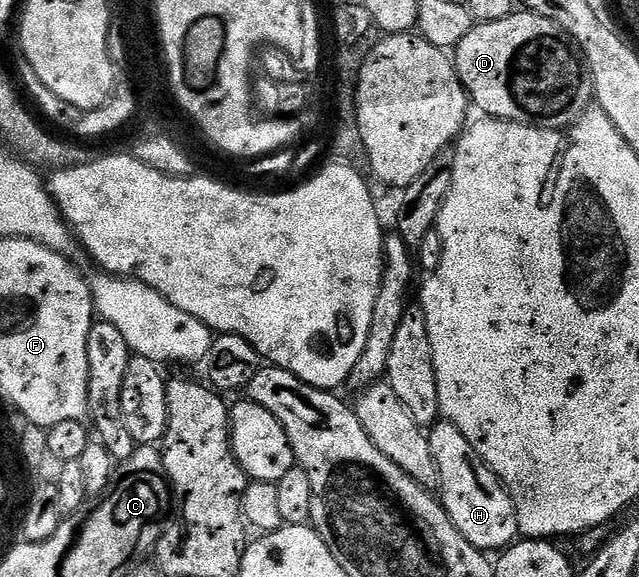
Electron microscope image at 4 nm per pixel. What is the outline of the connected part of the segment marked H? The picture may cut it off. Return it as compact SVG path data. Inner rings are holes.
M446 419L435 422L430 430L427 442L433 451L435 471L437 474L437 496L443 509L449 515L453 527L474 549L502 551L520 536L519 524L515 518L515 505L511 496L503 488L491 468L478 457L474 447Z

